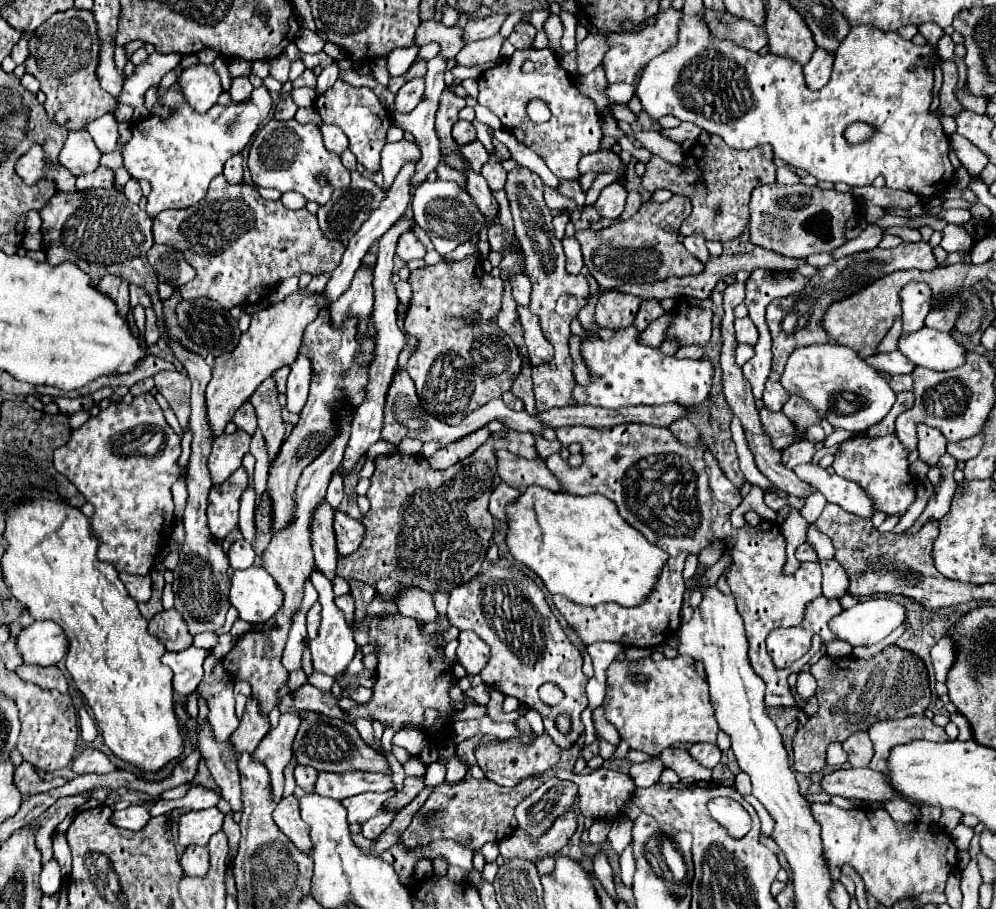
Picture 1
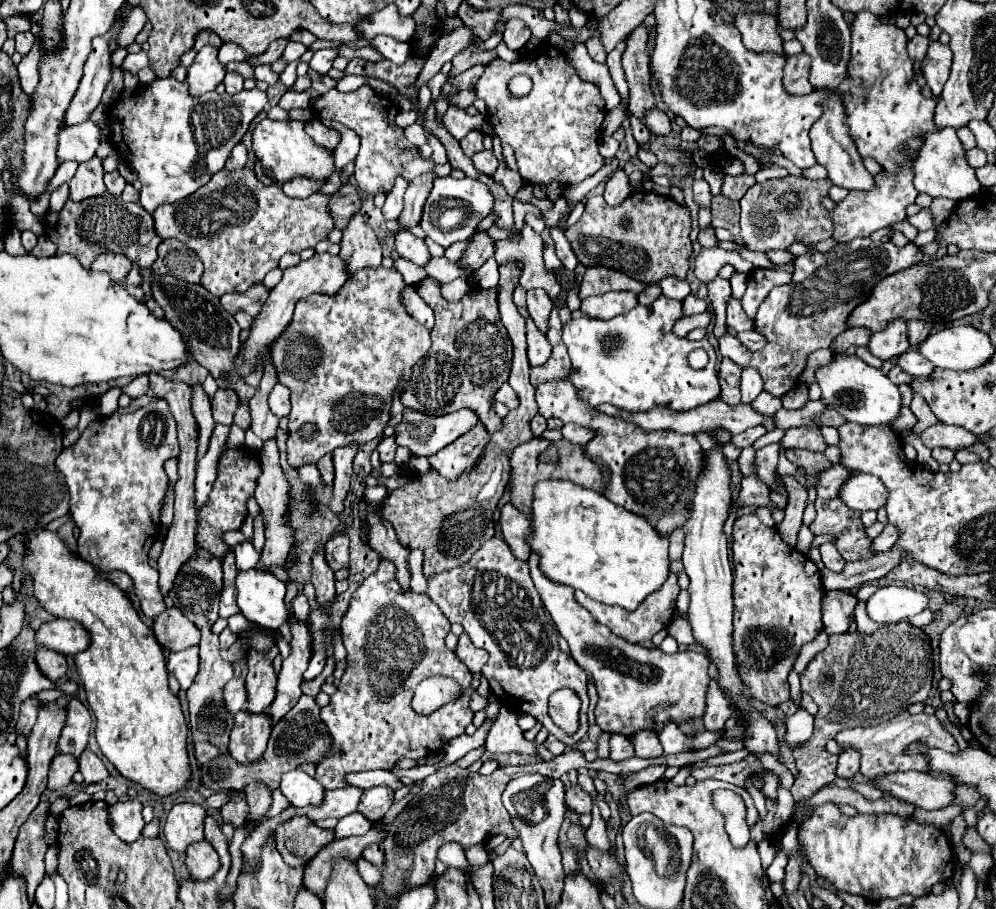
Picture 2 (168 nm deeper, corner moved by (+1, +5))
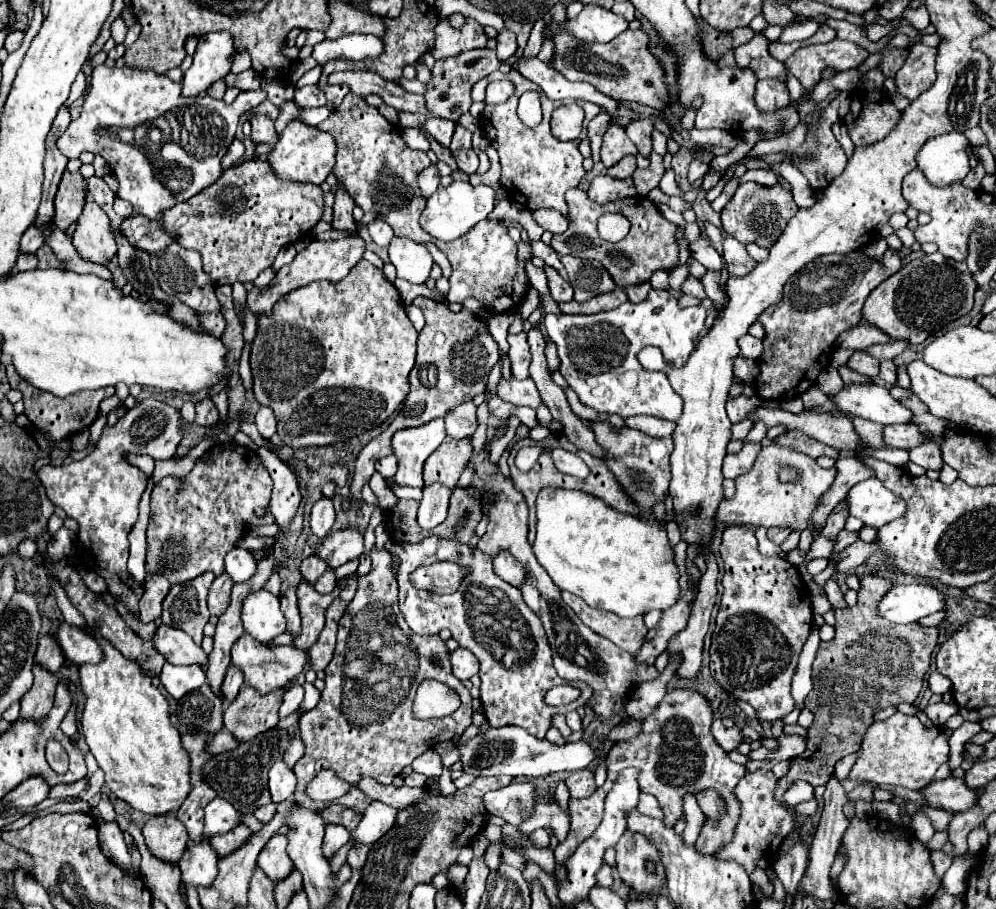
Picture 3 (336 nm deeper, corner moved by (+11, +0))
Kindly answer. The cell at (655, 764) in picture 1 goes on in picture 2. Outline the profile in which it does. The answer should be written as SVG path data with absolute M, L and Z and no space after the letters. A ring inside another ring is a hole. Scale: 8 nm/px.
M640 730L640 732L636 732L636 734L628 736L628 738L630 738L638 758L656 758L656 756L660 756L664 752L654 730Z

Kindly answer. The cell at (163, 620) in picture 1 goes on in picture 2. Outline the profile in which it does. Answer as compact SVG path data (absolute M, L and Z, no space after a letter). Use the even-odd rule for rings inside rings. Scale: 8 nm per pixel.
M168 608L154 620L154 636L170 652L200 644L200 630L178 608Z

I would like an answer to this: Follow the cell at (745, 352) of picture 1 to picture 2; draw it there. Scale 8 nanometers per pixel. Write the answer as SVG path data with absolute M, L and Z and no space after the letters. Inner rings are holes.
M750 330L750 332L740 332L738 334L738 340L750 350L750 352L756 352L756 350L762 350L766 346L766 338L756 332L756 330Z

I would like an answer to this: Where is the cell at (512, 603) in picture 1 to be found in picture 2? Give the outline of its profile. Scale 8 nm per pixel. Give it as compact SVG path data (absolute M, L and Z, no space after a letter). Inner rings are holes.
M494 536L490 548L482 546L466 564L428 576L426 580L426 596L452 624L458 622L464 626L474 646L488 650L490 660L482 668L482 674L488 678L492 694L516 714L534 716L570 748L576 746L588 732L588 676L570 656L566 640L560 636L550 612L546 612L532 584L528 562L514 560L508 544ZM560 688L572 688L582 700L580 726L574 734L562 732L548 714L548 696Z

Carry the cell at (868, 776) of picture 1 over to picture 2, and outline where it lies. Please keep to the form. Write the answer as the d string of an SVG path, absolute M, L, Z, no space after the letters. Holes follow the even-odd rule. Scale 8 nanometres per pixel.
M894 772L874 780L874 784L904 802L924 810L938 810L954 800L956 784L924 772Z

